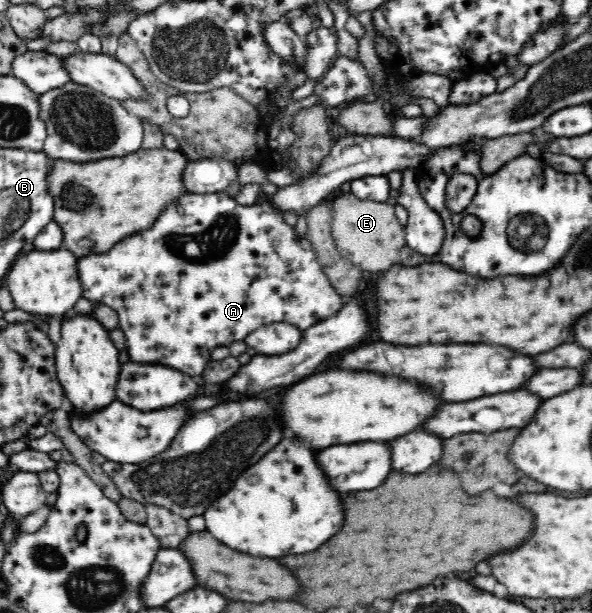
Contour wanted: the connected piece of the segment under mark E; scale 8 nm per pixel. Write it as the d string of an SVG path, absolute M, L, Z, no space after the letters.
M353 193L339 196L333 201L332 236L341 256L364 272L387 271L403 261L399 255L406 246L405 230L391 204L362 200Z

